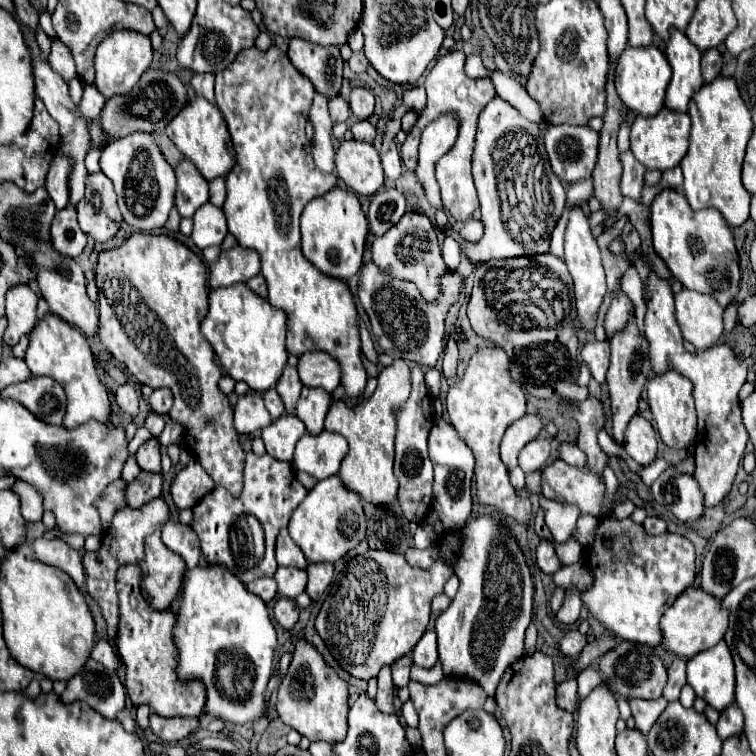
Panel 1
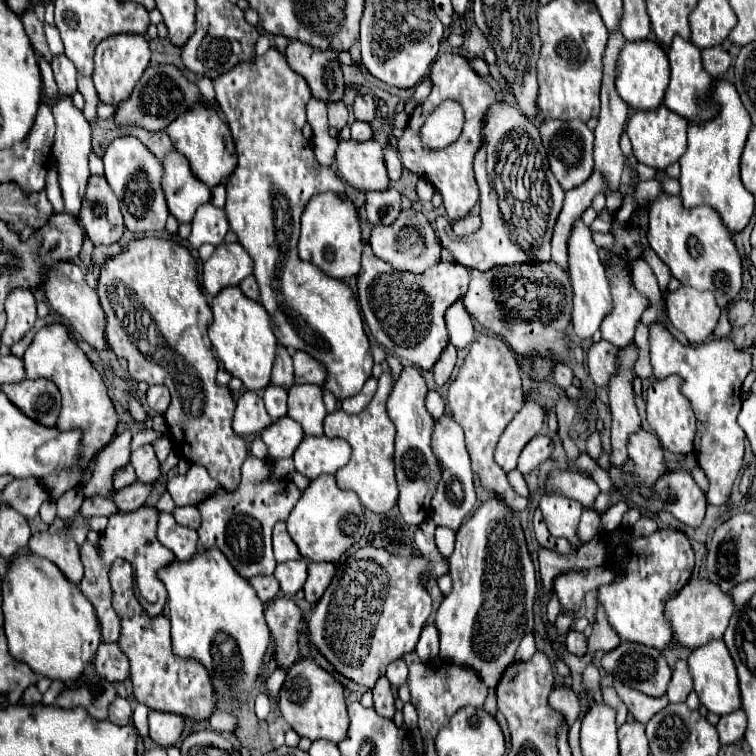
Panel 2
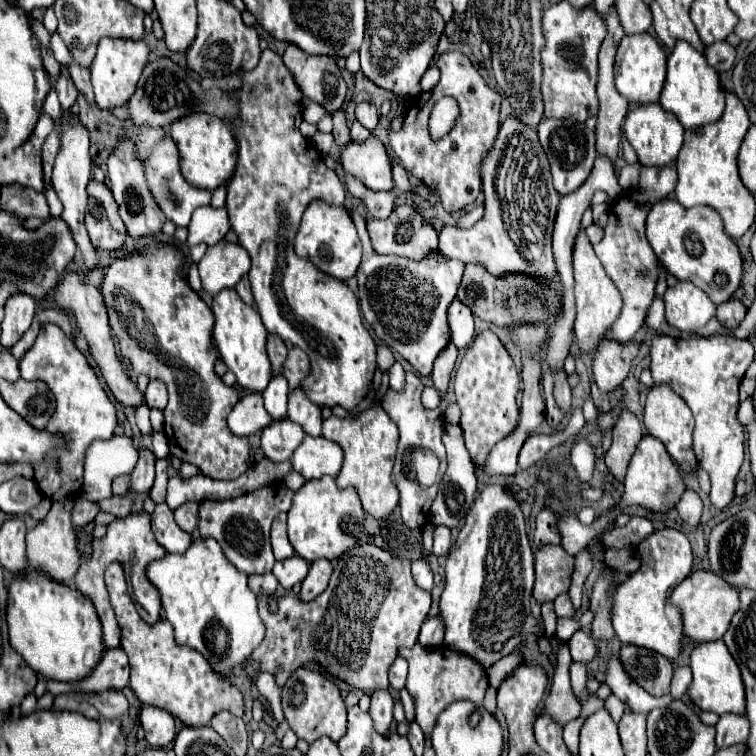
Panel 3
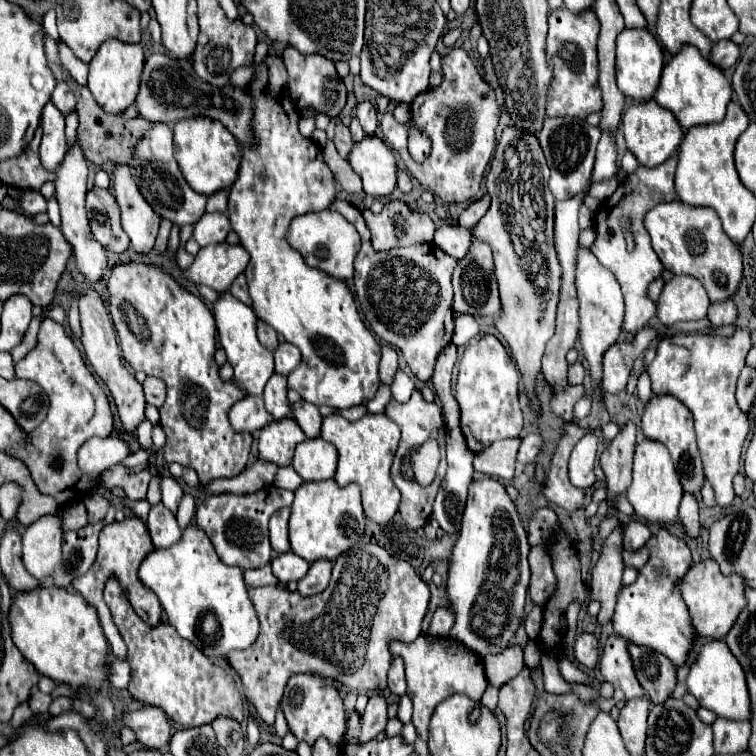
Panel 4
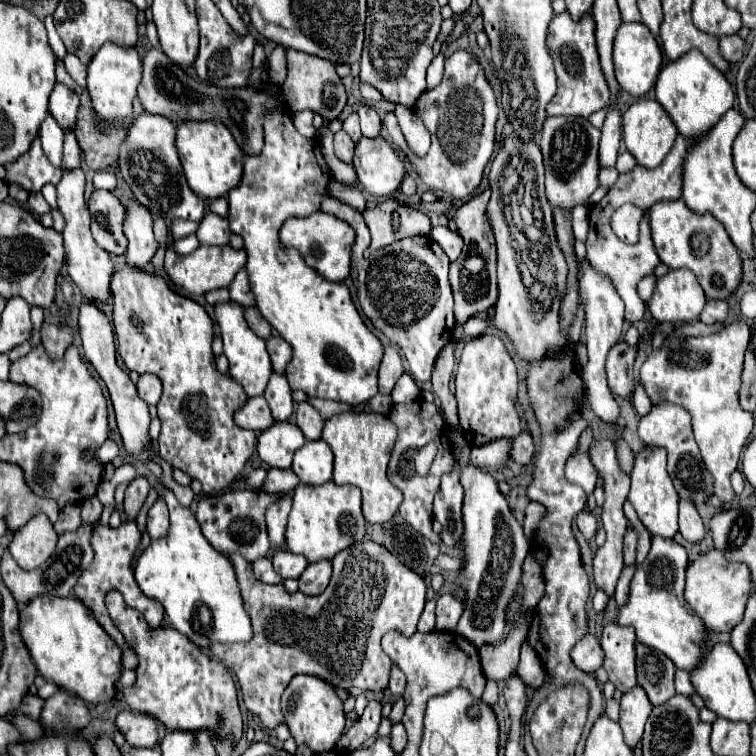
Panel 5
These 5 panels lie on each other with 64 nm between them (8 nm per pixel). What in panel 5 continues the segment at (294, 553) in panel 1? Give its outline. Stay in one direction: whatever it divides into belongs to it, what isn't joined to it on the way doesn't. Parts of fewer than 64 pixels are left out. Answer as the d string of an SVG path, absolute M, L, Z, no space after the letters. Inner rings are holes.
M282 496L274 504L268 506L266 510L266 526L268 526L268 536L274 546L284 546L284 528L286 528L286 518L290 514L290 504L292 496Z

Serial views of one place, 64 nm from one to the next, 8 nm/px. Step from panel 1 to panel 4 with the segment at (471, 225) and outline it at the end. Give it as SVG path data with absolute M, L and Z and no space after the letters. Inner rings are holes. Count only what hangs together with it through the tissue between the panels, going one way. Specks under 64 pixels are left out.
M486 194L486 196L482 196L480 200L472 202L468 208L462 210L462 214L458 216L458 224L464 226L464 228L468 228L468 230L472 230L472 228L478 224L478 220L486 214L488 206L490 206L490 196Z

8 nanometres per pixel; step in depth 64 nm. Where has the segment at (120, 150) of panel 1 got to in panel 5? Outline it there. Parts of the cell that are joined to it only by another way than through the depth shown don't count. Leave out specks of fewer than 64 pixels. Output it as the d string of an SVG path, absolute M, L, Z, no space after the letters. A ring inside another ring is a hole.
M130 200L126 210L124 234L128 238L126 264L130 268L144 268L158 250L158 242L152 232L152 214L136 200Z

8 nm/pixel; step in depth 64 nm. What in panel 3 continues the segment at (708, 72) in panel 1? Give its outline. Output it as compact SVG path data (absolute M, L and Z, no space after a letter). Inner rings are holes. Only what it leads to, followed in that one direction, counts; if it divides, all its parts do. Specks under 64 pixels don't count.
M716 42L716 44L710 44L706 46L706 52L704 52L708 64L712 68L716 68L718 72L726 72L734 66L734 60L736 60L736 48L730 46L728 42Z

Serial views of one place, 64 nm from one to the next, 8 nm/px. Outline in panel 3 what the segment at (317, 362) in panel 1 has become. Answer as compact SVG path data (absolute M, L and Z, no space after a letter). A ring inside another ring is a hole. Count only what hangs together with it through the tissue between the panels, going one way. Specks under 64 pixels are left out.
M296 346L288 348L288 356L282 366L282 376L288 380L290 391L298 386L298 382L306 374L308 374L308 356Z

